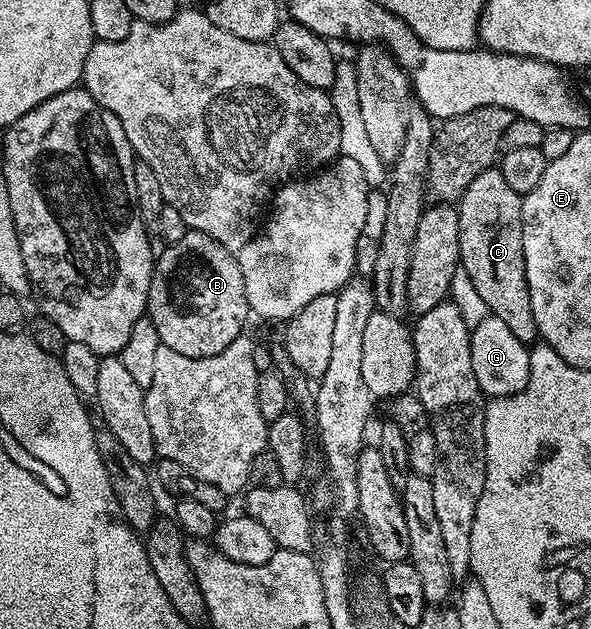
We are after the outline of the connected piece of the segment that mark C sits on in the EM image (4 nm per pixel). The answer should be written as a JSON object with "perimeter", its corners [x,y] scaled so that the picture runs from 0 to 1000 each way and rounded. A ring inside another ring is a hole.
{"perimeter":[[[846,267],[821,269],[790,297],[772,328],[777,342],[778,426],[790,431],[816,486],[832,502],[851,507],[871,533],[890,545],[910,541],[905,494],[898,494],[898,469],[892,456],[892,431],[885,405],[882,359],[883,308],[865,304]]]}

